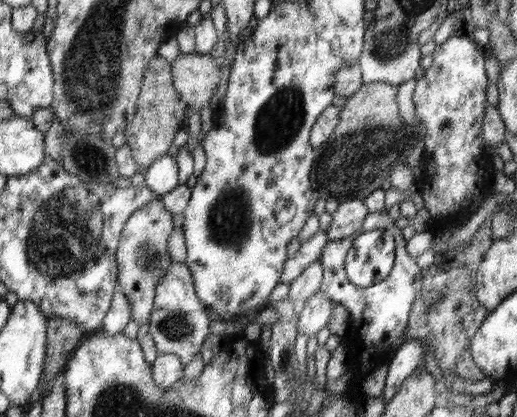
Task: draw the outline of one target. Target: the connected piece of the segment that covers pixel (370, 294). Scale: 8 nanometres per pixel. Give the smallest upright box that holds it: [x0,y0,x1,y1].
[320,210,422,356]

